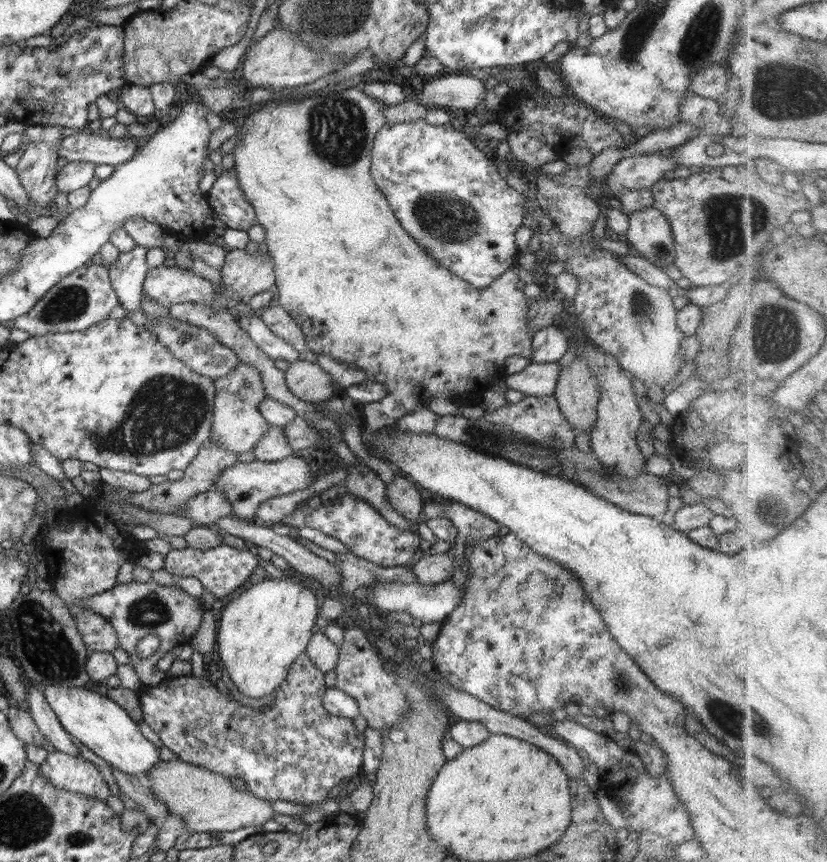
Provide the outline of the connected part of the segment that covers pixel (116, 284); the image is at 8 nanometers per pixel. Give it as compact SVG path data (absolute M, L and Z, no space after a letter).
M136 245L132 250L120 253L111 265L106 266L113 291L128 317L141 308L143 282L150 270L148 250L145 246Z

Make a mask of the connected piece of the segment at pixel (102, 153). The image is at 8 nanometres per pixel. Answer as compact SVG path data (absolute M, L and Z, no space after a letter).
M80 130L59 142L59 158L68 163L80 161L115 167L130 160L143 141L132 135L113 138L103 131Z

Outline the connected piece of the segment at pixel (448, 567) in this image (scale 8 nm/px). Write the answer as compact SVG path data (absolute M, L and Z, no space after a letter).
M424 553L411 568L420 584L441 583L454 572L454 559L445 553Z

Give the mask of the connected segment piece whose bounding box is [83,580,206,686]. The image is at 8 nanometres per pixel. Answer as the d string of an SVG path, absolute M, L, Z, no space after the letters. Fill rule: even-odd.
M153 580L144 584L134 581L119 582L106 592L92 594L91 597L84 599L83 608L103 616L112 624L117 632L119 647L130 655L130 666L134 667L134 672L142 684L146 683L150 686L156 686L169 677L169 673L158 670L157 662L161 657L170 653L174 646L191 642L192 636L200 628L202 614L206 610L200 600L181 589L179 583L173 586L163 586ZM147 634L158 636L160 644L153 655L142 658L137 655L136 647L140 639Z

